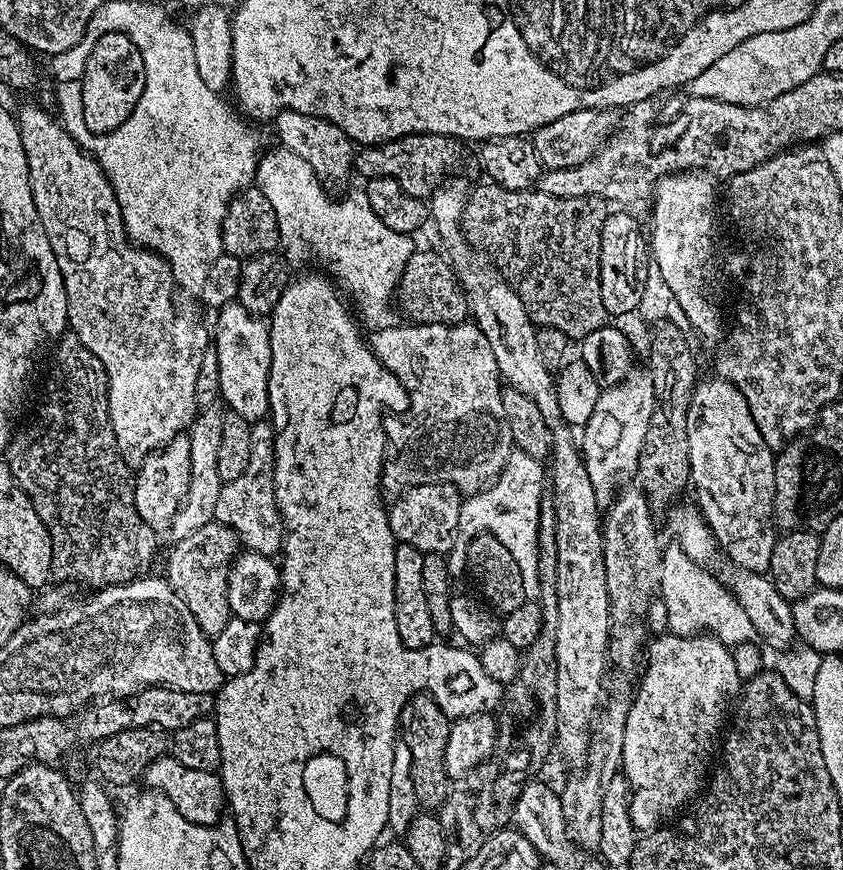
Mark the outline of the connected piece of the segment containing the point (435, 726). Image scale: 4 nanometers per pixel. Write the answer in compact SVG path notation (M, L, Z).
M418 692L406 705L406 716L409 716L408 729L403 729L402 742L410 746L412 755L412 773L414 774L414 794L418 794L421 809L439 810L449 799L446 758L447 739L450 738L453 721L442 712L434 697L426 692Z

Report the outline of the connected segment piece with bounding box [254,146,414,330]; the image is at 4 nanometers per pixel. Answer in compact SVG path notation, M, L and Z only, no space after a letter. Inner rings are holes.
M275 147L257 159L254 184L266 194L270 206L274 206L280 248L293 265L310 263L313 252L317 262L325 268L323 271L352 295L360 311L359 323L365 329L389 327L392 312L388 309L388 302L391 303L402 270L412 257L413 237L407 232L390 230L390 226L374 214L367 191L352 192L345 200L331 200L325 185L321 184L314 170L310 170L310 162L294 154L294 150Z

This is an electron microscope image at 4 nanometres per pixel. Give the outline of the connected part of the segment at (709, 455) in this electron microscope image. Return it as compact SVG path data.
M701 379L692 391L692 401L688 411L688 437L690 438L691 483L696 484L696 500L700 503L699 515L716 538L719 551L726 552L737 564L737 569L764 574L768 572L770 558L778 539L778 529L774 523L772 499L774 498L774 470L776 458L772 449L762 438L746 398L728 380Z

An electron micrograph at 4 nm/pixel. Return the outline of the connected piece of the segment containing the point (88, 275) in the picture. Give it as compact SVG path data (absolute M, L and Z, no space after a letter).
M40 108L18 112L34 206L38 206L46 238L50 238L50 250L58 258L68 303L68 328L102 362L108 375L108 413L118 450L129 465L139 466L196 419L194 386L204 351L210 347L210 332L200 321L201 305L176 283L170 265L156 252L129 240L114 190L95 156L85 152L64 127L52 120Z

